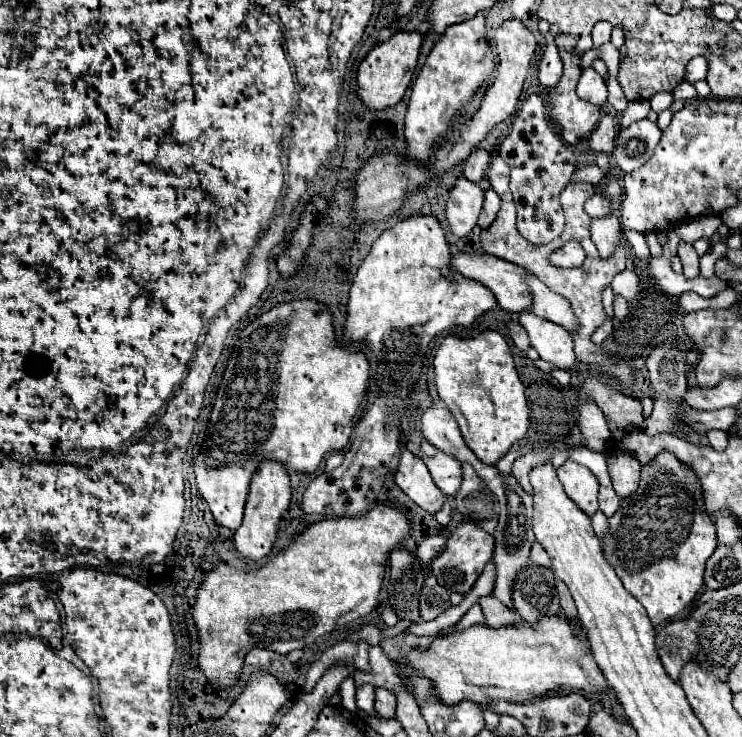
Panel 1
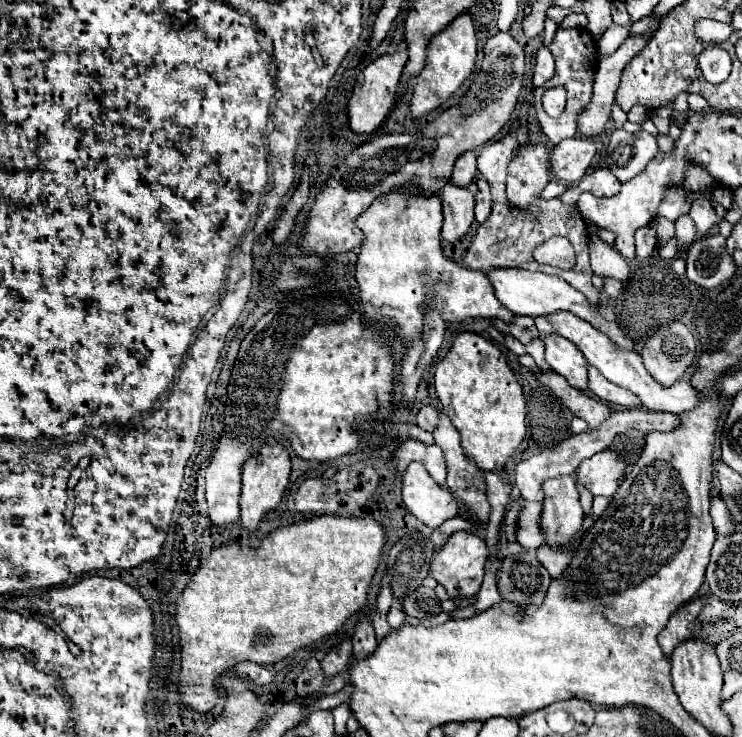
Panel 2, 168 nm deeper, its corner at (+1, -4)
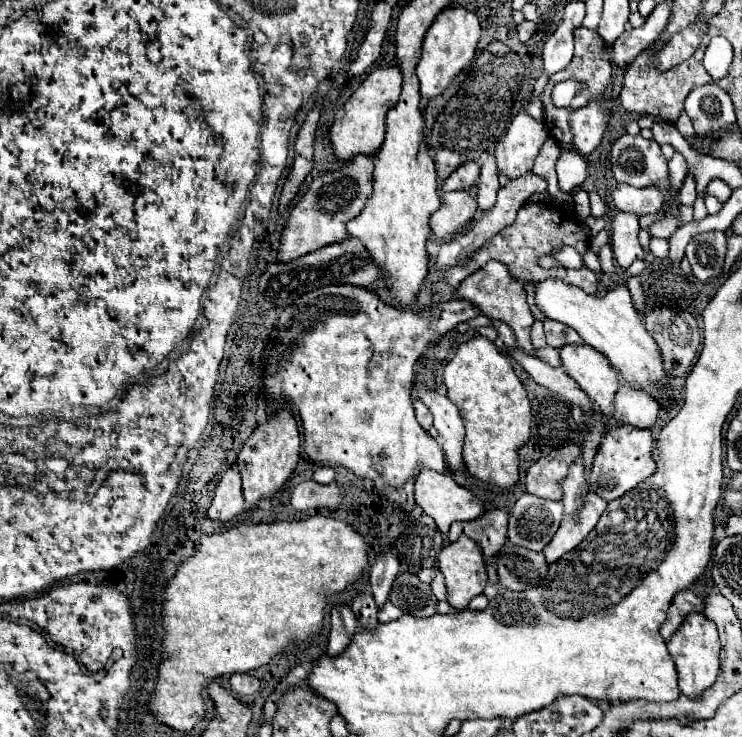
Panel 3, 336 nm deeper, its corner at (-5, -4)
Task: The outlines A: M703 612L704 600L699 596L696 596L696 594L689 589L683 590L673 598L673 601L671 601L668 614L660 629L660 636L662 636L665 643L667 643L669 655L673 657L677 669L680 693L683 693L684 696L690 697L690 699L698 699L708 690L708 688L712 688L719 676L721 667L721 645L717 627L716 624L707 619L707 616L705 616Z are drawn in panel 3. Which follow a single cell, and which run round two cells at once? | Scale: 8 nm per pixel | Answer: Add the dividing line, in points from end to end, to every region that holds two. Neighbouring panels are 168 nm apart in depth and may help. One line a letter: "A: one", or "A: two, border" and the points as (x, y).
A: two, border (702, 613), (690, 613), (672, 634), (668, 643)

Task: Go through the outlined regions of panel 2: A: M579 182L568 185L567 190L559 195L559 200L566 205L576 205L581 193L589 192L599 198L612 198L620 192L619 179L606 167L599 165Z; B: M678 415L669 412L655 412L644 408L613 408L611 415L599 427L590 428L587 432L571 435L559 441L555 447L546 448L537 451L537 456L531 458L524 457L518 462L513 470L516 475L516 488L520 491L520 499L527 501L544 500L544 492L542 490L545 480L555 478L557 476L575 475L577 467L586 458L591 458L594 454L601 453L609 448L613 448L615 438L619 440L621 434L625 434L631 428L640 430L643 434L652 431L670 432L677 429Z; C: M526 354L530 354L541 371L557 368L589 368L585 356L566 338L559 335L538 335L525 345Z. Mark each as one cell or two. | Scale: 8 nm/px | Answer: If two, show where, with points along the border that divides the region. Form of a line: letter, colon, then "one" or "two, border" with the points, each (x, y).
A: one
B: one
C: two, border (544, 337), (543, 355), (550, 368)

